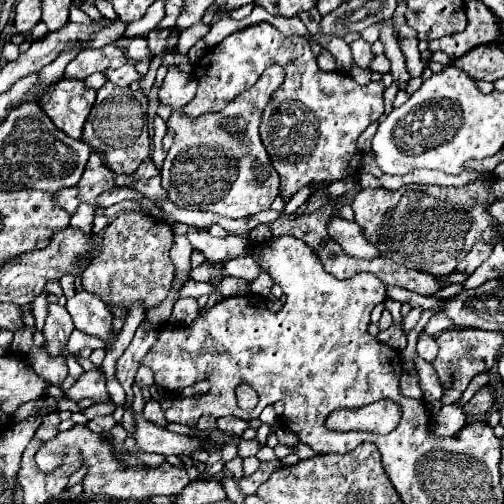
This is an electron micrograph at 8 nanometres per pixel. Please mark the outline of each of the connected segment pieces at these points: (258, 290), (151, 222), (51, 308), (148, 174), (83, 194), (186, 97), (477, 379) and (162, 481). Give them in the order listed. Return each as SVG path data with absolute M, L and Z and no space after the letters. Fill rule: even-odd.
M260 272L260 276L250 284L250 288L252 288L252 292L254 294L260 294L260 296L268 296L270 292L272 292L272 286L274 286L274 280L270 280L270 274L268 272Z
M132 210L122 212L104 230L100 254L80 276L82 288L108 304L122 304L124 308L130 308L134 300L144 302L146 308L160 304L168 296L174 280L174 264L168 256L174 242L172 236L172 226L162 218Z
M48 304L48 316L44 324L44 336L46 336L46 348L50 356L60 356L60 348L66 346L70 334L74 330L74 324L70 320L70 314L60 304Z
M146 158L146 160L138 166L138 170L134 172L136 178L154 178L154 176L158 176L158 174L160 174L160 170L154 166L152 158Z
M90 154L82 180L78 182L78 198L82 202L96 202L98 194L114 186L114 172L110 172L98 154Z
M170 66L168 74L164 78L164 86L158 90L160 104L168 104L172 108L186 106L196 92L196 80L192 76L178 70L178 66Z
M484 372L484 374L474 376L472 382L468 384L468 388L466 388L466 394L462 394L462 398L458 400L458 404L466 404L466 402L474 396L474 392L478 392L478 390L480 390L482 386L486 386L490 380L492 380L492 374L490 374L490 372Z
M74 426L66 432L58 432L56 438L44 442L44 446L38 450L36 454L36 464L42 472L54 470L56 466L62 464L64 460L64 448L66 446L76 446L82 450L82 458L84 464L90 468L90 472L86 474L86 478L82 480L84 484L84 494L88 494L90 498L116 498L116 500L148 500L152 496L164 494L164 496L176 496L182 492L182 488L190 482L186 468L184 466L170 466L170 464L162 464L158 468L142 468L142 470L134 470L134 468L124 468L118 460L116 454L112 452L112 446L106 438L94 434L88 426Z

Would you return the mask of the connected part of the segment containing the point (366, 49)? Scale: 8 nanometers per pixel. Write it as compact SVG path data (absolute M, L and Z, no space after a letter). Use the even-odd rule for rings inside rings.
M360 38L360 40L356 40L356 42L350 44L350 50L352 50L354 62L356 62L360 68L368 68L368 64L372 62L372 56L374 56L372 50L370 50L370 44Z

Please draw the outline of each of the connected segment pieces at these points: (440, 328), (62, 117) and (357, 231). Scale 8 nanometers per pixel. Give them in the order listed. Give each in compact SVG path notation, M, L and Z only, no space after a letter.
M438 312L438 314L434 314L434 316L430 318L428 326L424 328L424 334L438 336L440 332L444 332L444 330L448 330L448 328L452 328L452 326L454 326L454 322L452 322L444 312Z
M62 78L42 96L38 104L50 116L56 128L66 132L70 138L80 138L94 100L96 90L86 88L84 80Z
M334 218L328 224L328 234L338 240L338 244L346 250L346 254L362 258L362 260L370 260L374 256L380 256L378 248L366 240L362 228L356 222L348 222L344 218Z

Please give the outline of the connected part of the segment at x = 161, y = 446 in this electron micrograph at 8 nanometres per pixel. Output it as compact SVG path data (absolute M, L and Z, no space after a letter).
M132 412L134 418L134 442L136 442L136 450L144 452L144 454L176 454L176 456L192 456L192 452L196 448L204 448L206 442L196 440L196 438L188 438L188 436L180 436L174 432L168 432L166 428L158 428L154 424L150 424L142 414Z

